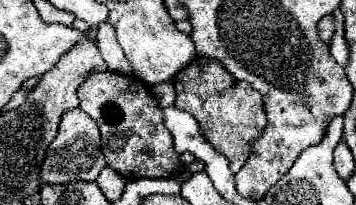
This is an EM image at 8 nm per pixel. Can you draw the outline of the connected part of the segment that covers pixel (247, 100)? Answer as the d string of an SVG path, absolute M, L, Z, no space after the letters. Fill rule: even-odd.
M194 57L174 79L176 89L176 109L188 111L198 121L202 135L212 147L230 161L230 171L236 175L248 155L252 143L262 135L266 127L266 111L262 105L262 95L252 89L250 83L234 79L220 61Z

